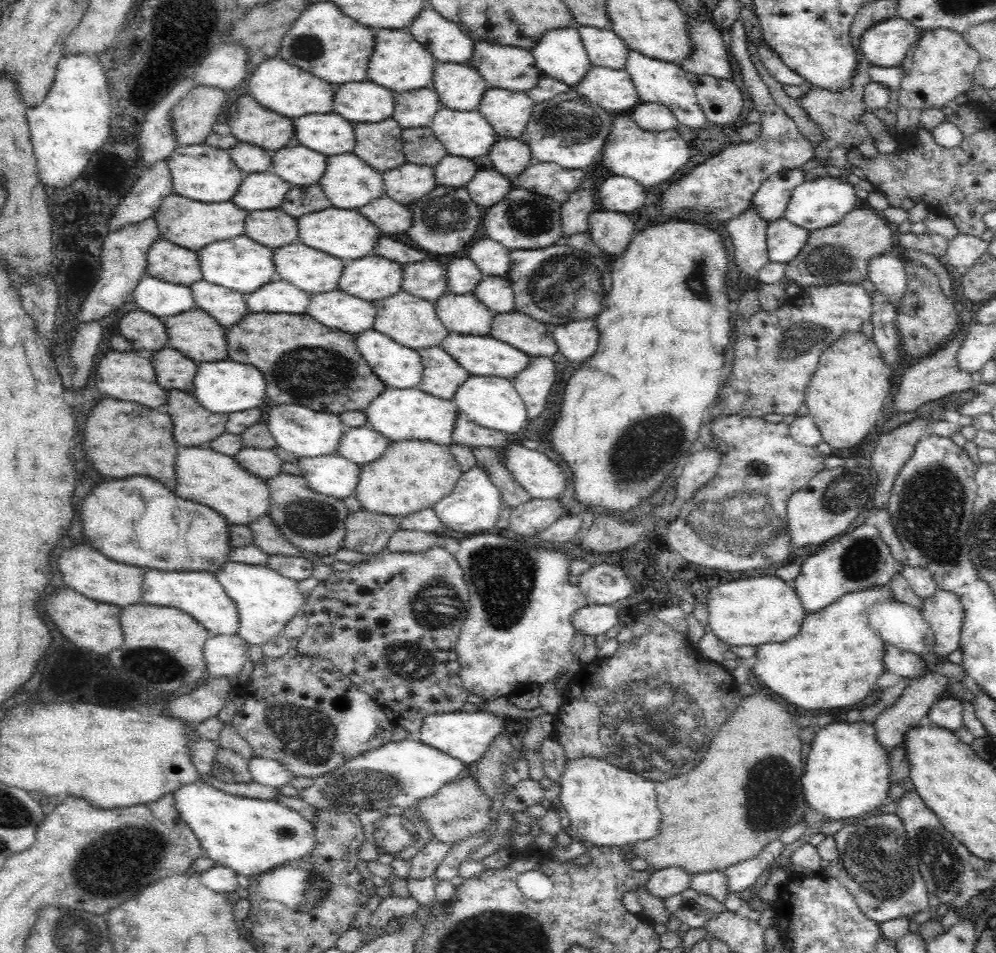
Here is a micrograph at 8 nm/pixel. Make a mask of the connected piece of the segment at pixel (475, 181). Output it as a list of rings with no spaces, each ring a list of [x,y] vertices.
[[[480,170],[465,186],[472,200],[484,208],[498,204],[512,190],[510,182],[494,170]]]

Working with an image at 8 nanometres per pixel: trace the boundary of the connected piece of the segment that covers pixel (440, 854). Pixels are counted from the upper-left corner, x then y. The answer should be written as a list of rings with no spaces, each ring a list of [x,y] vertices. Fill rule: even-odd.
[[[431,837],[431,841],[418,851],[418,854],[411,860],[409,879],[426,880],[435,874],[439,863],[449,854],[450,843],[438,841],[438,838]]]

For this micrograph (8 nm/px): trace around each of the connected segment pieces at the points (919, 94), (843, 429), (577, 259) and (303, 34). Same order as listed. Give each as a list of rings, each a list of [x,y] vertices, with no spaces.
[[[940,28],[926,31],[919,40],[912,64],[910,68],[904,70],[897,96],[895,132],[898,136],[916,132],[924,111],[930,109],[949,111],[954,105],[954,99],[973,87],[975,70],[979,66],[976,49],[972,48],[959,33]]]
[[[861,332],[845,333],[824,349],[816,373],[808,384],[804,404],[826,444],[838,450],[852,448],[875,428],[889,394],[892,374],[894,372],[884,365],[875,341]]]
[[[564,242],[546,248],[511,251],[512,264],[507,276],[515,296],[514,310],[552,328],[568,324],[569,321],[592,319],[592,316],[596,316],[603,308],[602,298],[608,294],[608,288],[612,288],[610,282],[612,264],[608,266],[606,262],[608,258],[604,258],[602,254],[603,251],[600,252],[600,256],[594,256],[584,250],[576,250]]]
[[[318,1],[309,4],[305,12],[293,22],[289,31],[285,33],[278,56],[290,64],[317,76],[318,79],[339,86],[349,82],[367,80],[369,57],[372,56],[374,47],[375,30],[345,16],[333,2]]]

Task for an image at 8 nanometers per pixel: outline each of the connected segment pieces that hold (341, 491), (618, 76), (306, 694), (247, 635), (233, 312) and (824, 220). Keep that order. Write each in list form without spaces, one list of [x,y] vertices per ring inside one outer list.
[[[334,454],[301,458],[297,464],[314,492],[342,500],[356,496],[361,466],[351,460]]]
[[[593,66],[575,90],[608,112],[630,112],[641,103],[632,77],[625,69]]]
[[[287,654],[282,658],[264,658],[262,662],[258,662],[254,666],[254,672],[250,672],[250,682],[246,682],[246,686],[242,690],[238,690],[244,698],[244,706],[238,710],[238,714],[234,716],[234,720],[230,721],[230,726],[234,727],[244,740],[253,748],[254,756],[258,758],[272,759],[284,765],[293,776],[306,776],[313,778],[324,776],[329,772],[335,771],[340,765],[346,764],[352,757],[358,756],[360,753],[369,751],[370,749],[380,748],[390,743],[392,738],[392,730],[395,724],[388,720],[385,710],[365,692],[362,692],[350,679],[342,674],[338,669],[334,668],[334,664],[330,660],[324,658],[290,658]]]
[[[230,561],[221,565],[214,575],[236,605],[240,619],[237,635],[248,644],[255,644],[260,648],[277,636],[282,636],[286,623],[303,612],[309,596],[309,593],[298,588],[298,581],[278,574],[278,571],[272,570],[268,565],[250,566]]]
[[[204,279],[190,287],[196,308],[206,311],[226,329],[238,324],[249,312],[245,296],[232,289],[210,284]]]
[[[826,174],[824,177],[806,180],[793,188],[784,217],[797,227],[810,232],[831,227],[838,224],[851,210],[859,208],[861,201],[856,197],[857,189],[856,185],[849,183],[844,177],[832,178]]]

